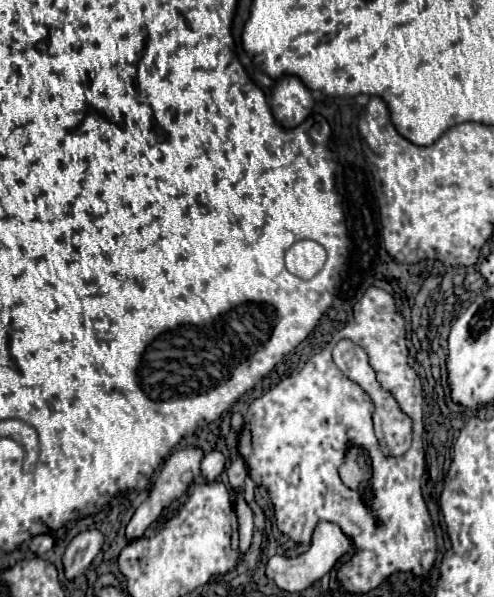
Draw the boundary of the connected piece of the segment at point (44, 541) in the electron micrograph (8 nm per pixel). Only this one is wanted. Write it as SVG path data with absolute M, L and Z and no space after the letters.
M50 533L37 535L32 538L30 543L30 549L38 556L43 556L55 545L55 540Z

